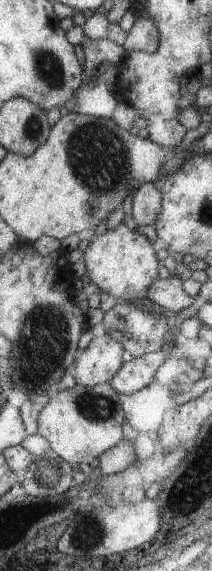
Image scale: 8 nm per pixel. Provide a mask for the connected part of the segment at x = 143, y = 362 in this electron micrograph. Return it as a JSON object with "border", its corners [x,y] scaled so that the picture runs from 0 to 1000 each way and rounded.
{"border":[[[774,611],[689,618],[656,625],[608,625],[599,634],[542,651],[514,673],[557,690],[618,692],[717,669],[731,651],[783,627]]]}

